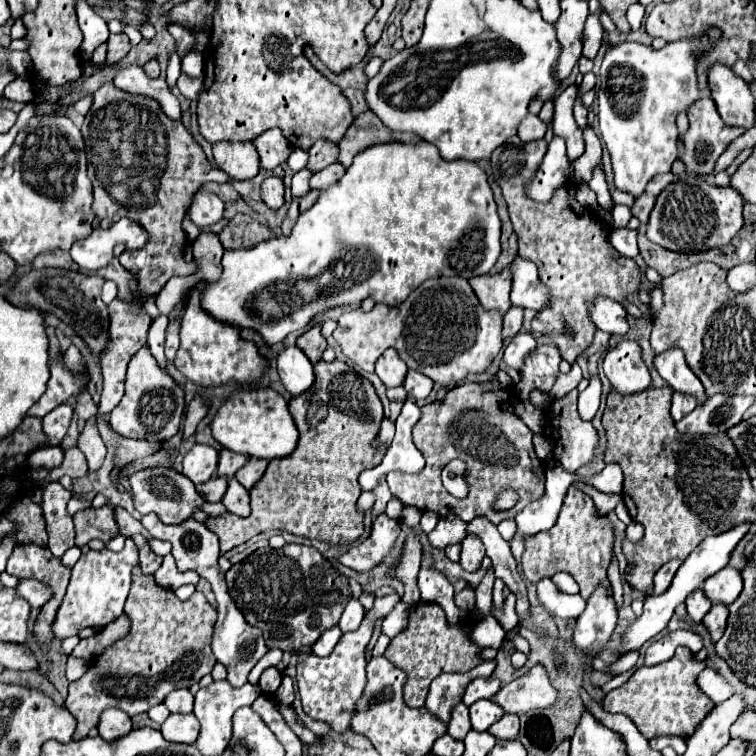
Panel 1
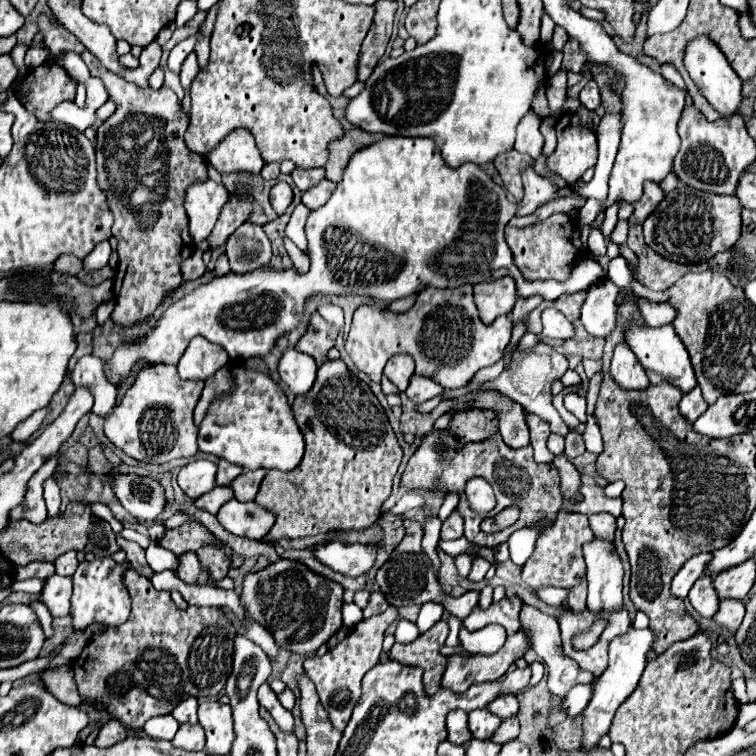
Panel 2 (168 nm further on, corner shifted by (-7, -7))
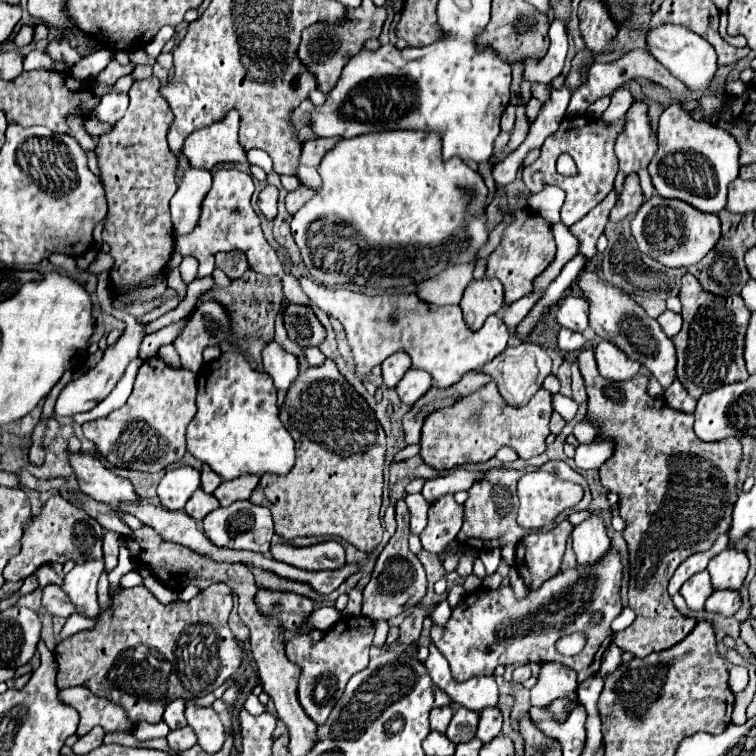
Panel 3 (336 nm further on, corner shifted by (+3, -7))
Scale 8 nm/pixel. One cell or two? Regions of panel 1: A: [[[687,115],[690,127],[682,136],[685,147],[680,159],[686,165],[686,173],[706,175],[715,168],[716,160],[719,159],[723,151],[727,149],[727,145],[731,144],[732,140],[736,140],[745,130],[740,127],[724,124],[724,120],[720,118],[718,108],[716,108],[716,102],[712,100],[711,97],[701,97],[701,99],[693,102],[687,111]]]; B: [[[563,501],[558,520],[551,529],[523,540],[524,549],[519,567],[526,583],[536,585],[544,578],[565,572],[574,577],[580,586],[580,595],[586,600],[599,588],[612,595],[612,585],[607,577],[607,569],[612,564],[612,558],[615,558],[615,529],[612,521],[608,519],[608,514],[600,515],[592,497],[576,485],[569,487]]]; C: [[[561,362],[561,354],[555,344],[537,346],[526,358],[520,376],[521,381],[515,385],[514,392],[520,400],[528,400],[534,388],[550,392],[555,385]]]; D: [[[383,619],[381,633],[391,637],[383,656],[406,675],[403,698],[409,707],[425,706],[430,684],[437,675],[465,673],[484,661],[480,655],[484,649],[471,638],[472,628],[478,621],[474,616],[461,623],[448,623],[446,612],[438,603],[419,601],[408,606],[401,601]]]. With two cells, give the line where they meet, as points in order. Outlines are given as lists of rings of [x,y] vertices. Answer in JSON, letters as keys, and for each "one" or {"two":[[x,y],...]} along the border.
{"A":"one","B":"one","C":"one","D":{"two":[[409,606],[405,626],[391,638]]}}

